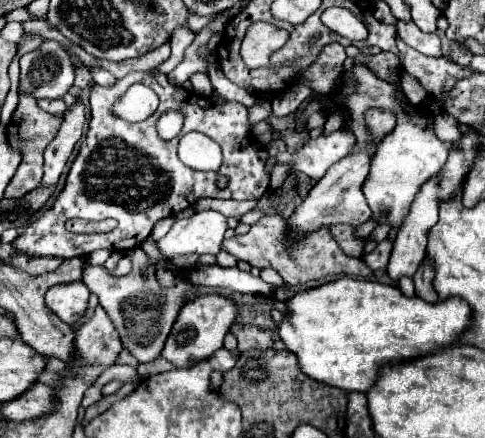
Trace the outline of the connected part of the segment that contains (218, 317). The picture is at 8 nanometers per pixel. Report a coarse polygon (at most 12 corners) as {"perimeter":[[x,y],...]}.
{"perimeter":[[222,294],[178,314],[162,358],[190,366],[222,348],[238,314]]}

